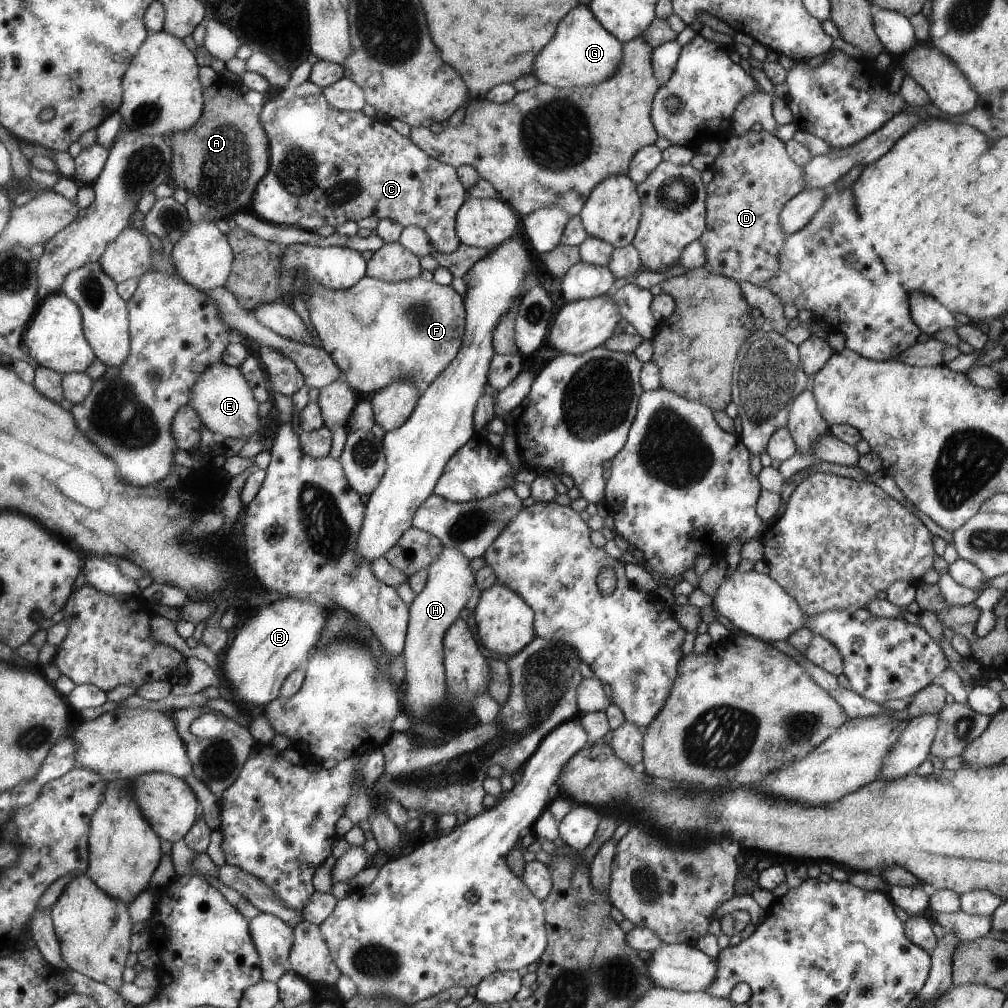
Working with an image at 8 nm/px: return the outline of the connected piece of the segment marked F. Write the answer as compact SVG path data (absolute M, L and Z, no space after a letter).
M292 274L292 286L296 289L297 287L306 286L311 292L310 298L305 301L306 308L310 313L312 326L314 327L314 330L316 330L320 342L324 345L323 349L332 357L332 360L336 362L336 366L340 368L344 381L348 383L357 394L376 394L377 392L384 390L392 380L406 380L406 378L410 378L418 388L424 390L438 378L438 375L440 375L454 359L457 358L458 352L461 352L466 331L465 299L452 288L451 284L444 286L436 284L433 280L424 280L422 277L389 283L370 276L364 276L358 284L354 284L354 286L348 288L348 290L328 290L328 288L324 288L322 284L312 282L312 280L308 280L308 278L302 280L303 277L301 277L301 283L299 283L298 277L301 277L301 274Z

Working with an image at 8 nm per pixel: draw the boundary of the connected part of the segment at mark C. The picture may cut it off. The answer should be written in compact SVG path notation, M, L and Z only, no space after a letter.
M324 93L310 96L296 96L292 94L290 100L284 100L284 94L278 96L274 100L268 100L262 105L261 110L261 124L269 137L269 158L270 166L269 172L264 179L258 183L256 194L254 195L254 204L252 204L252 210L256 212L256 217L266 220L266 222L272 222L272 224L288 225L316 233L318 228L329 224L338 228L342 226L344 222L358 222L366 216L376 216L380 219L390 219L401 224L403 228L408 226L418 226L422 228L426 233L426 236L430 238L432 246L438 252L454 252L456 248L462 243L461 237L457 235L457 215L460 214L461 207L464 206L466 198L468 198L468 191L465 185L462 184L460 177L457 175L457 169L453 165L444 164L442 161L436 160L431 157L429 153L424 152L422 148L418 148L417 144L412 144L410 138L402 138L392 126L388 126L386 122L380 122L375 118L369 117L362 113L362 111L350 111L342 112L332 108L328 104L328 100L324 96Z

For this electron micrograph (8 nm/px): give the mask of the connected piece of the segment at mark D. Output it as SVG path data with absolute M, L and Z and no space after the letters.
M762 129L761 132L748 130L742 136L730 136L721 142L722 152L714 159L710 170L713 178L709 183L709 226L700 238L704 246L707 262L718 270L720 275L730 277L737 282L759 284L775 279L778 274L778 256L788 234L782 232L778 216L784 205L806 188L804 168L796 164L789 156L785 142Z

